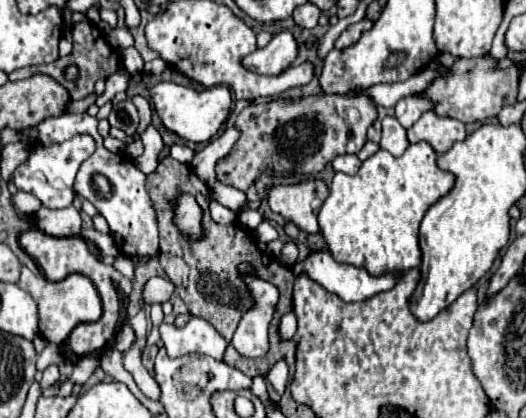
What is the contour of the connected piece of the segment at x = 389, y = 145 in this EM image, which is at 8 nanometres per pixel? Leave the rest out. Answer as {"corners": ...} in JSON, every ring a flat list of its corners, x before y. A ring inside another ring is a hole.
{"corners":[[385,116,383,118,383,136,381,136,381,148,391,152,393,156,401,156,409,146,405,128,397,122,397,118]]}

